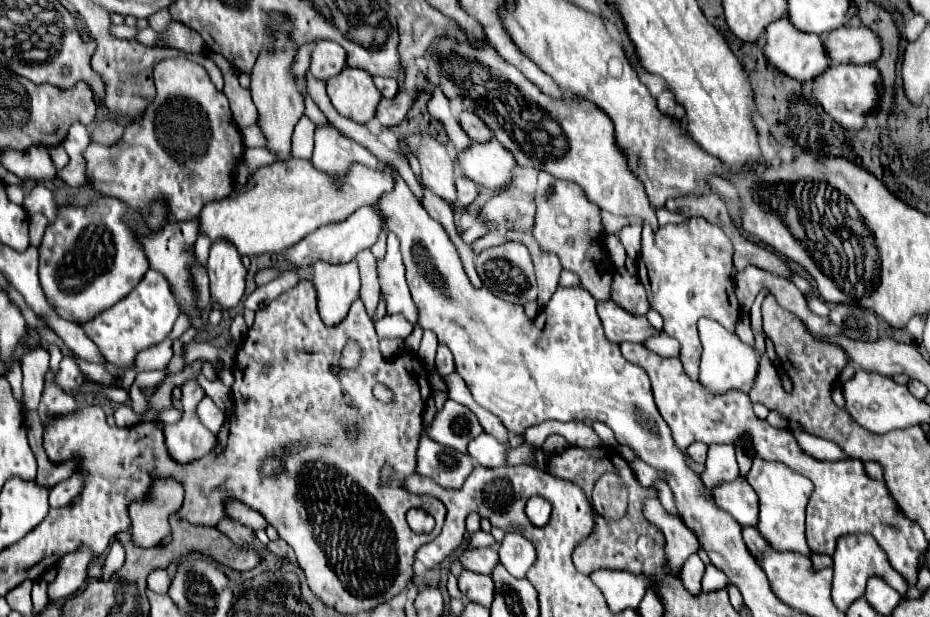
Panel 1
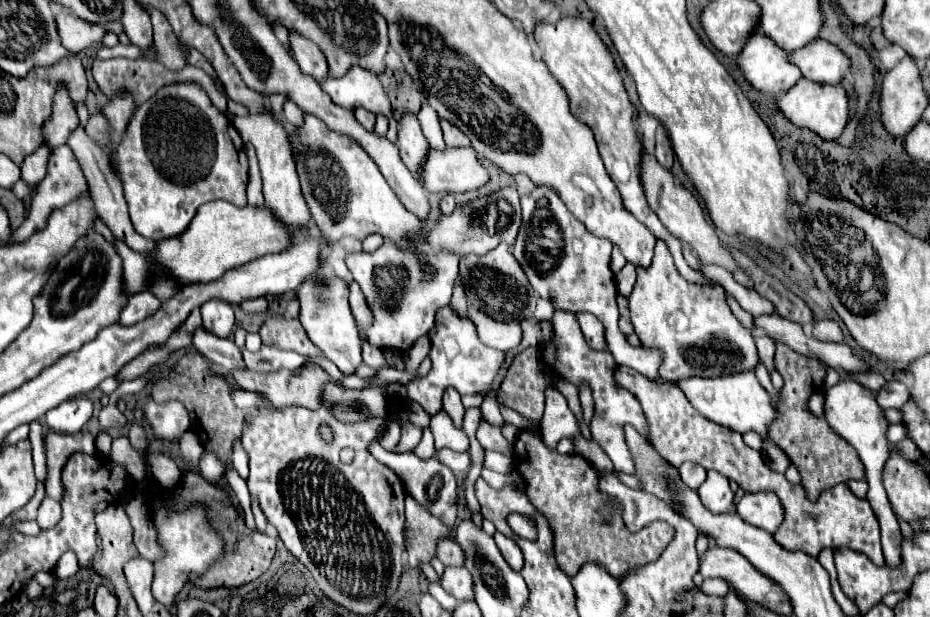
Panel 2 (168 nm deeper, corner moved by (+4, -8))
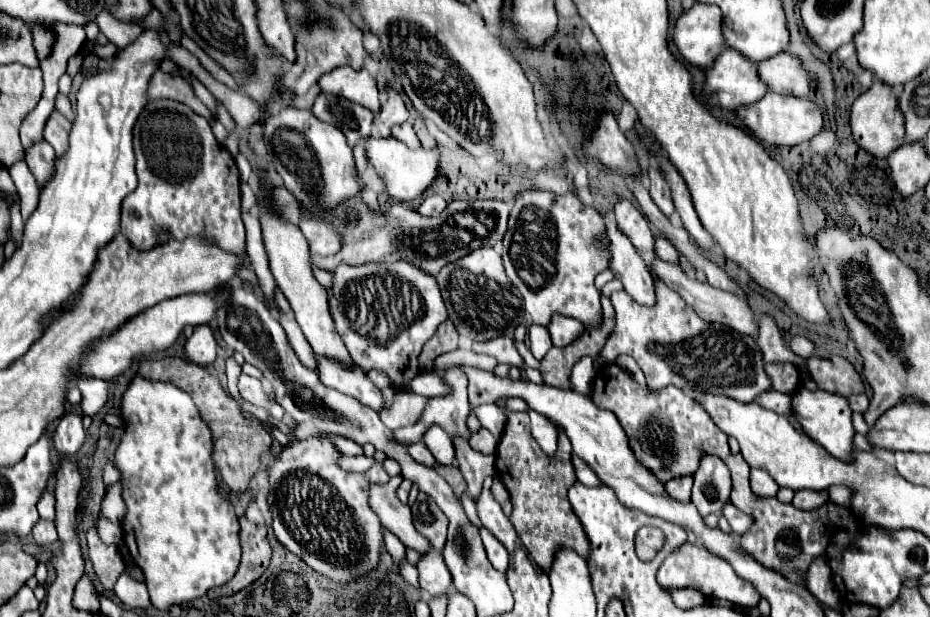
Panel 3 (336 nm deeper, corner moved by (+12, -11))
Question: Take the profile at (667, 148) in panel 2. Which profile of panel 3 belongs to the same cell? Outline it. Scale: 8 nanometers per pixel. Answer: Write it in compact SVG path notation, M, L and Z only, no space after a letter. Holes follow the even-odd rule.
M651 167L649 169L649 179L651 179L651 185L649 185L649 193L651 193L651 199L653 203L661 209L661 213L665 217L671 217L673 215L673 201L671 201L671 193L669 193L669 187L665 183L665 179L661 177L661 173L657 171L657 167Z

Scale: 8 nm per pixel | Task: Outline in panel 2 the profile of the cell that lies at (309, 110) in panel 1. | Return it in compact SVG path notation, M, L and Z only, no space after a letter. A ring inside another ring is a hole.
M287 100L285 102L285 118L287 118L287 122L291 122L291 124L295 124L295 126L301 126L303 124L303 118L305 118L305 112L295 104L295 102L291 102L291 100Z

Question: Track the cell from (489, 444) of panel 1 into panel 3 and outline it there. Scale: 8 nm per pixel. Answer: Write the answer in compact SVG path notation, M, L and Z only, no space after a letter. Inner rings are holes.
M423 441L409 443L409 445L407 445L407 451L409 451L409 455L411 455L415 461L425 463L427 467L433 467L433 465L435 465L433 455L431 455L431 451L427 451L427 447L425 447L425 443L423 443Z

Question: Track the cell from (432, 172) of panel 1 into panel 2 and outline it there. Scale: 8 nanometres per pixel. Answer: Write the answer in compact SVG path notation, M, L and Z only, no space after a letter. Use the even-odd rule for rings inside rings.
M405 114L401 124L399 124L399 152L401 152L401 160L403 164L409 168L409 172L419 178L419 174L423 172L423 164L427 162L429 156L429 142L425 140L421 126L417 122L415 116Z

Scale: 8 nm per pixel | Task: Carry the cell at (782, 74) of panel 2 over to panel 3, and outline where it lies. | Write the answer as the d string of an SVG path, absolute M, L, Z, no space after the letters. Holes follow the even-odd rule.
M725 49L715 59L715 63L705 71L705 81L703 81L701 93L711 107L733 111L737 107L757 103L757 99L761 99L761 95L765 95L767 91L765 91L765 87L761 87L761 81L757 79L757 63L749 63L749 61L741 59L741 55L737 55L737 51Z

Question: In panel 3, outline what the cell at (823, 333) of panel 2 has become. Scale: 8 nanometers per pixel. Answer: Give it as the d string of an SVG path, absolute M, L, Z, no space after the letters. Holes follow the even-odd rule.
M793 337L793 339L787 343L787 347L789 347L795 355L799 355L799 357L803 357L803 359L811 357L813 351L815 351L815 345L813 345L809 339L805 339L805 337Z

